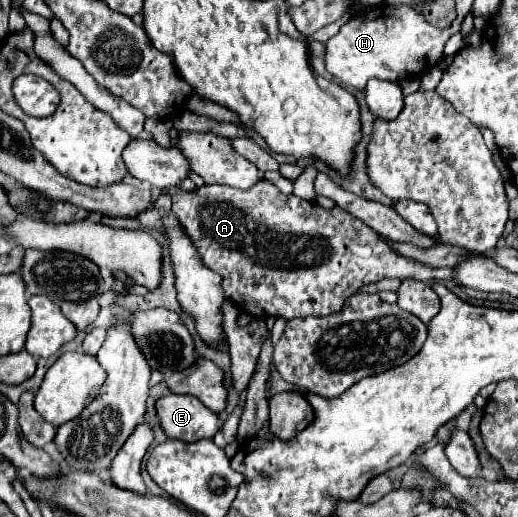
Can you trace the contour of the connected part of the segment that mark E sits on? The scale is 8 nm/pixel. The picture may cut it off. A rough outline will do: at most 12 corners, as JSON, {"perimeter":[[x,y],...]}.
{"perimeter":[[163,395],[155,409],[169,439],[213,439],[217,415],[191,395]]}

